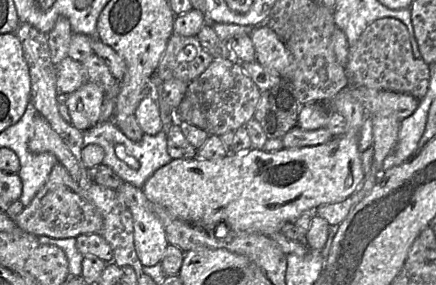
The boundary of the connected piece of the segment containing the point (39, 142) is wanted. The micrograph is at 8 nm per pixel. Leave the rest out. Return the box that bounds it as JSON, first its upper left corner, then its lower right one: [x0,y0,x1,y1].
[28,113,83,183]

